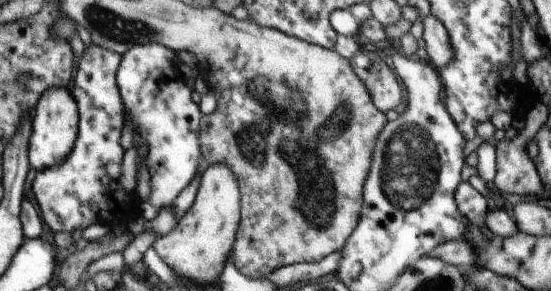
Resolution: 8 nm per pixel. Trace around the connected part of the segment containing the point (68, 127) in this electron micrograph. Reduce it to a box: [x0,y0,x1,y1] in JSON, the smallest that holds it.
[28,89,78,172]

